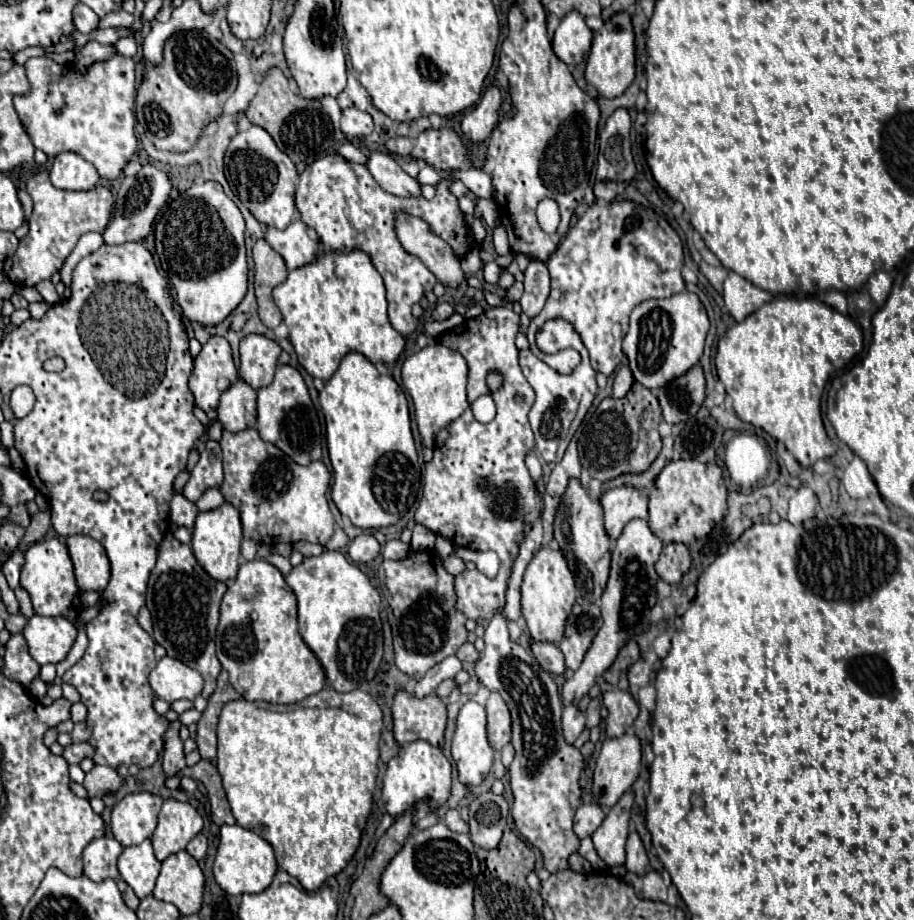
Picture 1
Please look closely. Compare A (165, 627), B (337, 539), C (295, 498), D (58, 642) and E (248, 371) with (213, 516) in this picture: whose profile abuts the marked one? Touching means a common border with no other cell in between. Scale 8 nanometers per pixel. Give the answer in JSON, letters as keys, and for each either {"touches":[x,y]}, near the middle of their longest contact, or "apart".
{"A":{"touches":[204,568]},"B":"apart","C":{"touches":[239,516]},"D":"apart","E":"apart"}

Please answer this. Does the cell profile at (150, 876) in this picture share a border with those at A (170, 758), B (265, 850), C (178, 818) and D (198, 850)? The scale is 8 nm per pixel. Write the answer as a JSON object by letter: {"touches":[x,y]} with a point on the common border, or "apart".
{"A":"apart","B":"apart","C":{"touches":[153,852]},"D":"apart"}

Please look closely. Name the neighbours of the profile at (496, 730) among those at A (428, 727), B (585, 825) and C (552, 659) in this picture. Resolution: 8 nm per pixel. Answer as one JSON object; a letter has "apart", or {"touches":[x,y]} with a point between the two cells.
{"A":"apart","B":"apart","C":"apart"}

